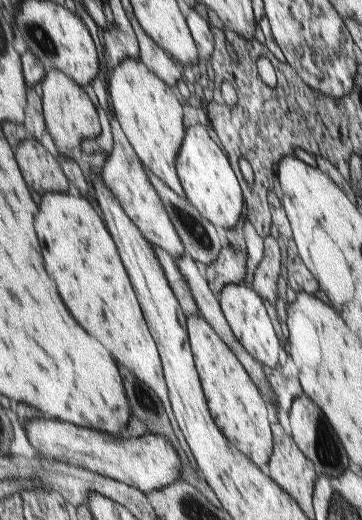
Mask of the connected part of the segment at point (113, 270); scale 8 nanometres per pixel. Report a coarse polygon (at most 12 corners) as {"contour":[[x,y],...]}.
{"contour":[[79,194],[39,198],[71,314],[159,397],[157,344],[117,246]]}

